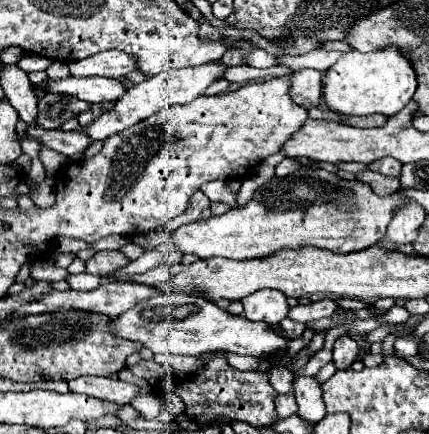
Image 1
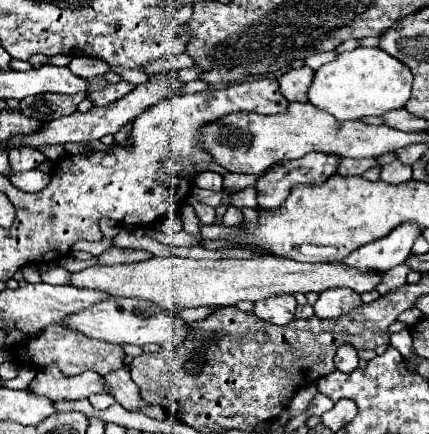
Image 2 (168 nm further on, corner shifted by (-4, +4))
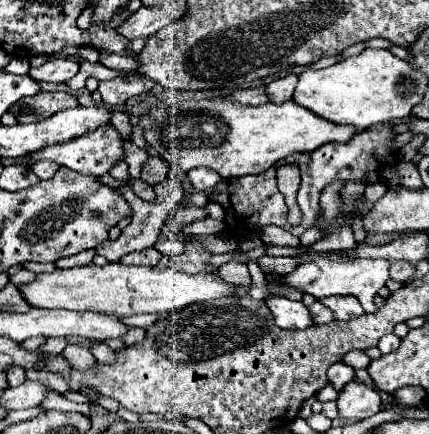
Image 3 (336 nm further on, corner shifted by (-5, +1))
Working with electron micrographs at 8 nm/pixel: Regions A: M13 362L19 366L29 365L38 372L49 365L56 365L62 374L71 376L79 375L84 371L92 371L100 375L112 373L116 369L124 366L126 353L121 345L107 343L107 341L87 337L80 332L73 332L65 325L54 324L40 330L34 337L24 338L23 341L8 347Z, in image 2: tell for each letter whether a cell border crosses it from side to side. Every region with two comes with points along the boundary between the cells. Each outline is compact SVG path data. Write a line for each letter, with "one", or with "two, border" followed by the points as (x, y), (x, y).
A: one

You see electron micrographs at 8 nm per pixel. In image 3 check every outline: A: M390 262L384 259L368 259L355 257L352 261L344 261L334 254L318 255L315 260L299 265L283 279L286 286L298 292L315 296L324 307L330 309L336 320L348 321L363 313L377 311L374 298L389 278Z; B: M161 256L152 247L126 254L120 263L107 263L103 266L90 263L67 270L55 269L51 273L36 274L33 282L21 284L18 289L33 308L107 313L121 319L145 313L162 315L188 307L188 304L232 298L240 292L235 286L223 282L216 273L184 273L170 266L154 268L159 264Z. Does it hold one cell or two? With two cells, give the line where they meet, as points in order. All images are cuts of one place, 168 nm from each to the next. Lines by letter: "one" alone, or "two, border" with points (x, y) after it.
A: two, border (320, 300), (328, 295), (349, 294), (358, 301), (365, 312)
B: two, border (120, 263), (151, 265), (153, 267)

